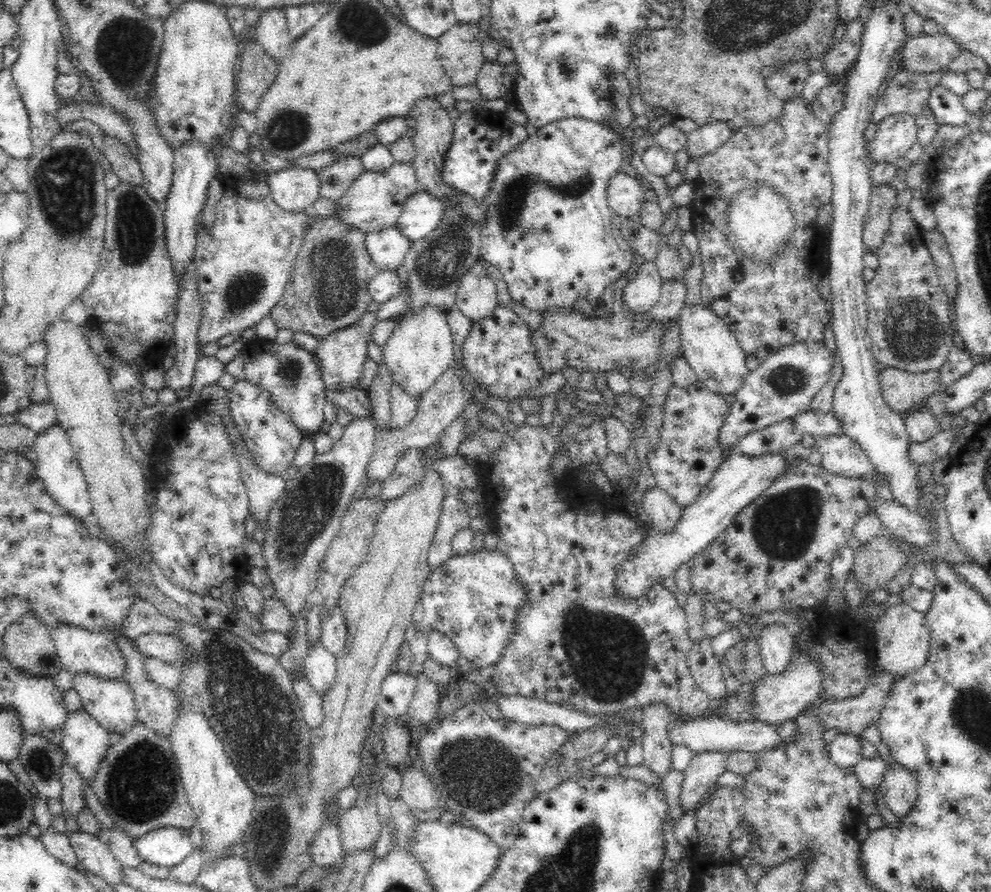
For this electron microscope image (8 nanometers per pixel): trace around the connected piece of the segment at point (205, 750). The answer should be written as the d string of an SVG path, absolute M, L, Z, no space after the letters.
M179 702L177 712L168 737L187 799L192 805L198 826L204 832L204 843L201 847L205 856L204 862L231 857L234 854L227 851L228 847L243 841L245 830L252 820L250 810L254 804L254 792L234 768L234 763L230 761L220 737L214 733L208 717L200 709L194 709L194 705L182 707Z

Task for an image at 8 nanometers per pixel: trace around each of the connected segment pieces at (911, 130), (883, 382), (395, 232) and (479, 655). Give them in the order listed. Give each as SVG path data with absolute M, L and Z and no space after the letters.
M908 113L891 114L879 122L875 135L865 144L865 156L872 163L895 162L917 141L917 124Z
M880 368L877 377L886 405L894 412L905 415L940 390L939 370L910 374L897 368Z
M396 225L365 234L368 254L378 270L397 270L412 246Z
M471 550L464 555L454 554L443 562L424 583L412 622L428 634L438 631L450 637L473 666L486 667L496 664L510 642L516 616L522 604L528 600L526 585L518 582L514 565L504 553L494 550Z

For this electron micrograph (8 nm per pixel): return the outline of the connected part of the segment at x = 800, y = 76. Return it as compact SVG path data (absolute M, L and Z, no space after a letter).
M807 60L788 62L778 67L772 76L766 78L765 85L773 95L786 101L803 93L804 83L810 74Z

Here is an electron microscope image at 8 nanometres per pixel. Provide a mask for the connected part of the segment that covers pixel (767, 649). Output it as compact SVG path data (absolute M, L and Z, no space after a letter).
M773 623L764 626L757 638L766 674L774 675L786 670L794 654L795 629L783 623Z

